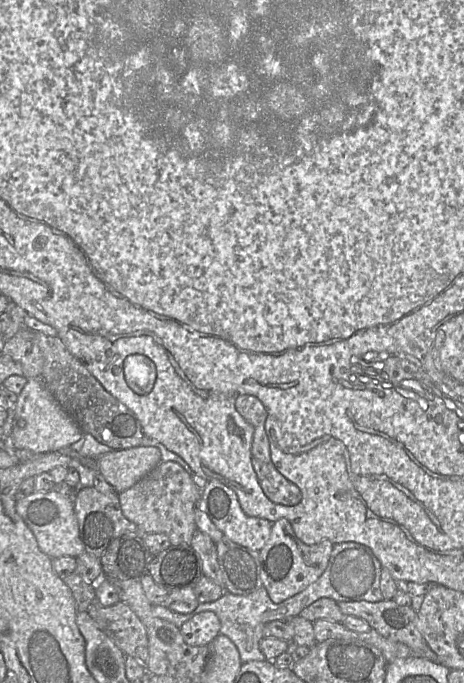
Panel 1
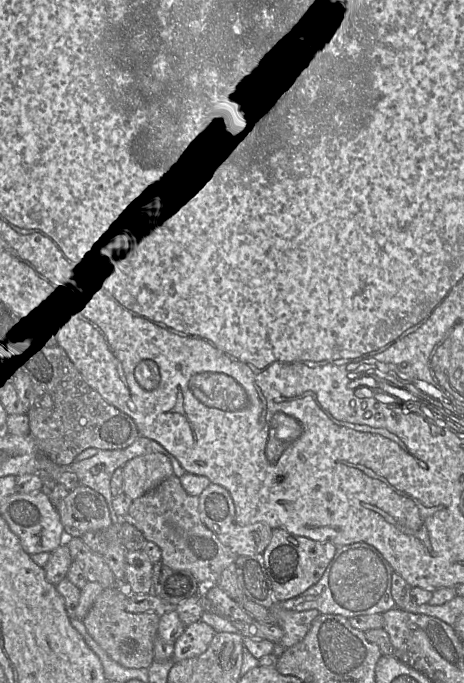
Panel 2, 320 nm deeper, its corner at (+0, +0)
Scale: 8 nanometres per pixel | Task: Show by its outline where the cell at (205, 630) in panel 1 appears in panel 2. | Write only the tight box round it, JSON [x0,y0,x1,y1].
[172,621,216,662]

